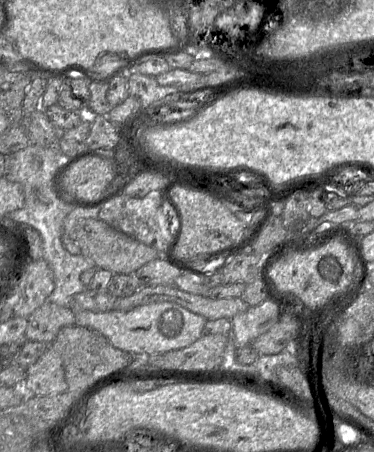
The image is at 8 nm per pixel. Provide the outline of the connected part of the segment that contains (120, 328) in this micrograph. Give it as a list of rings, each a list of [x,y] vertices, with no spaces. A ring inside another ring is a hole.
[[[155,302],[128,311],[75,311],[75,325],[97,331],[110,344],[131,354],[164,354],[187,347],[203,335],[207,319],[172,302]]]

